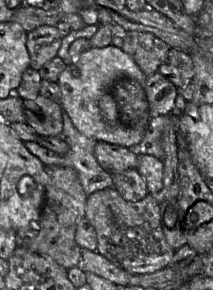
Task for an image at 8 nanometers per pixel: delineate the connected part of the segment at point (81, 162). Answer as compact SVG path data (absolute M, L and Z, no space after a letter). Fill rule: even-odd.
M63 110L63 130L59 137L68 143L68 153L60 155L36 142L24 142L25 147L45 166L71 167L77 172L81 186L90 195L96 191L111 188L114 175L105 171L95 157L97 140L81 133Z

